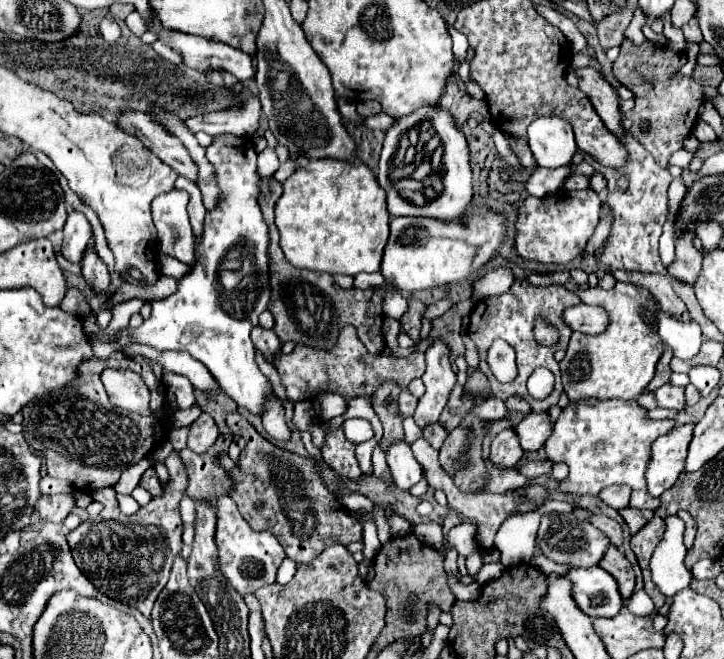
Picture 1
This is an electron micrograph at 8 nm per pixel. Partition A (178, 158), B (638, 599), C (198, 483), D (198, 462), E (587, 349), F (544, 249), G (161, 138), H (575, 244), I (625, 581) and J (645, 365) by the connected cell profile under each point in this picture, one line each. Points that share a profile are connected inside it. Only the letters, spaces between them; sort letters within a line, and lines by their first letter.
A G
B
C D
E J
F H
I

